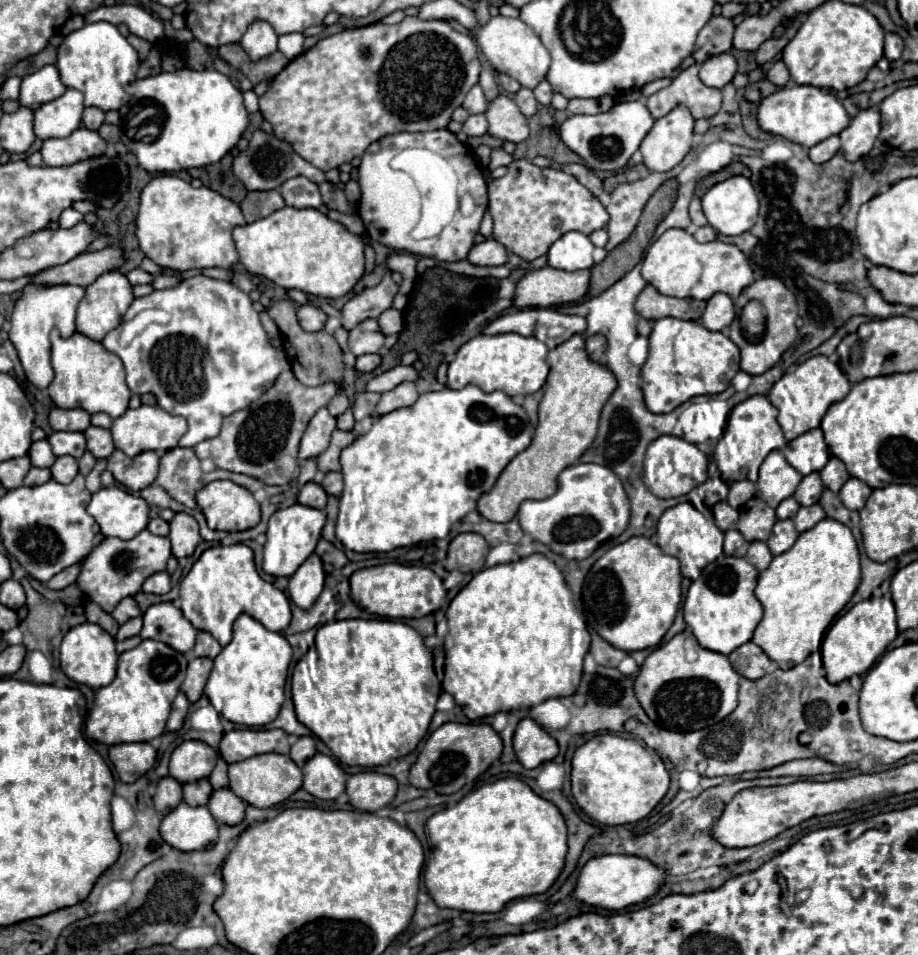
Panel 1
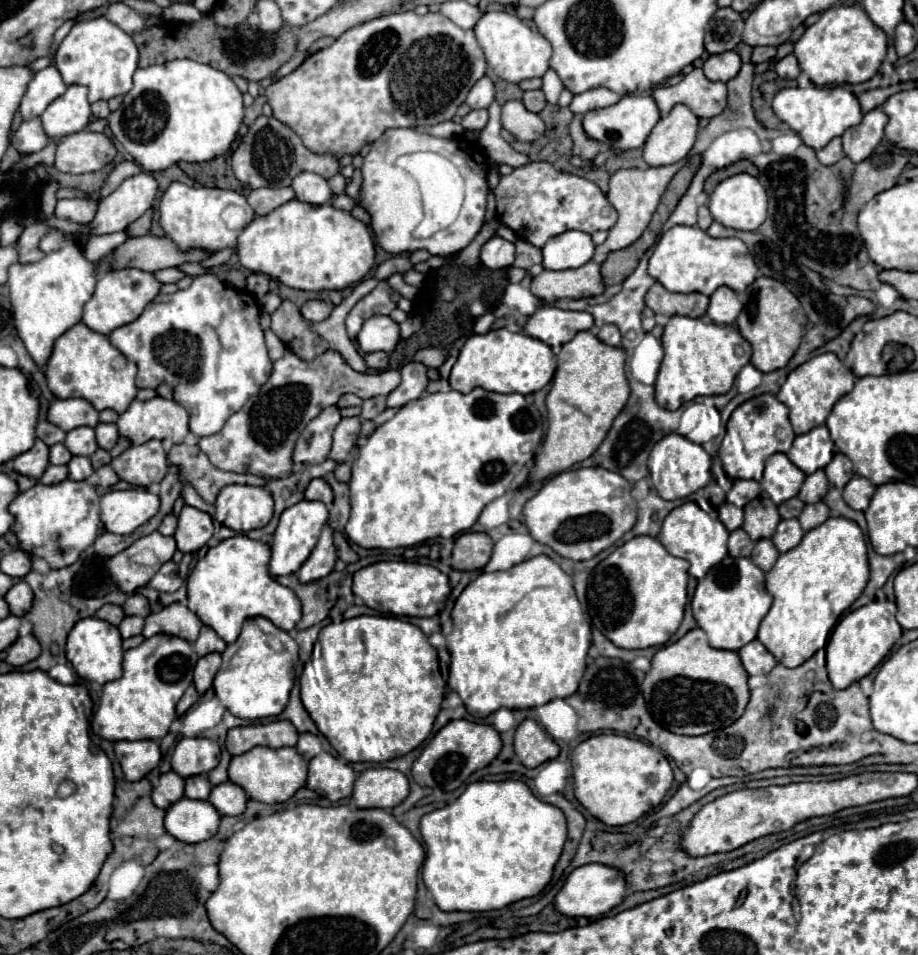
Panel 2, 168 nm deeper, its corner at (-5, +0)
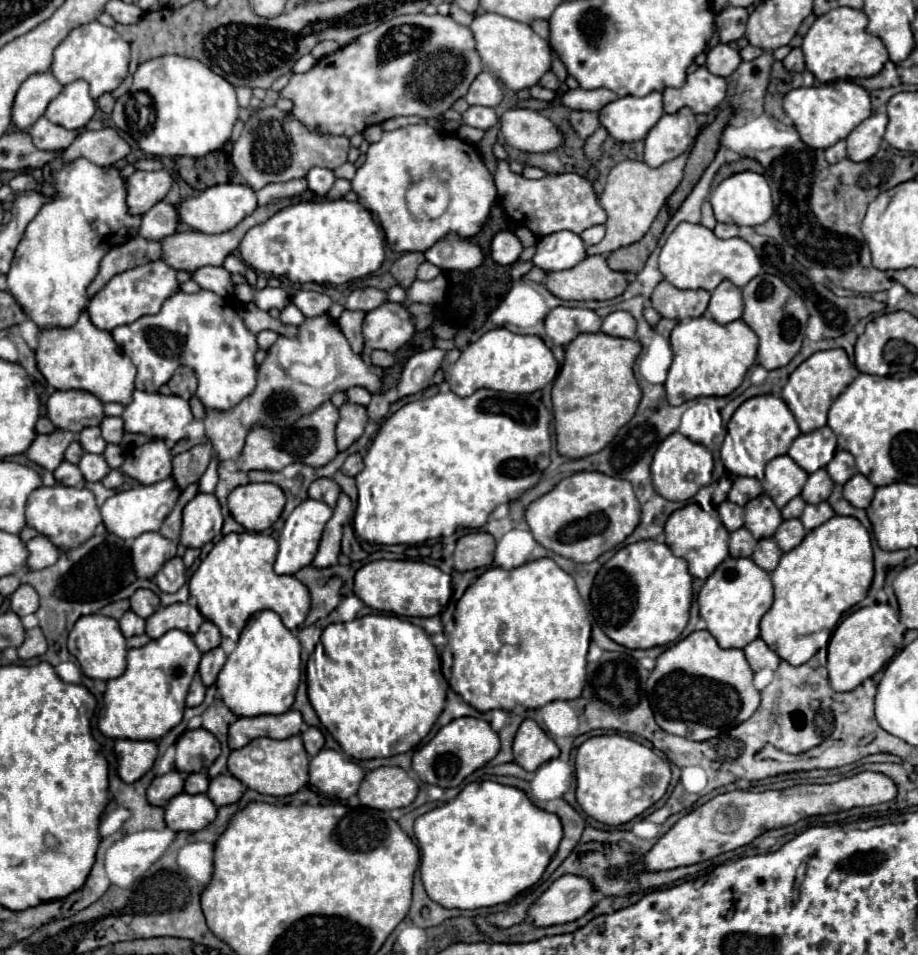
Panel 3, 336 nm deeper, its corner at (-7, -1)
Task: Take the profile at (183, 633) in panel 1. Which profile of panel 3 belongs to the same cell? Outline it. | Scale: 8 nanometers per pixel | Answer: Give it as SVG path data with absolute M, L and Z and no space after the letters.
M174 603L168 607L160 607L154 615L146 619L146 635L158 639L170 629L180 629L188 635L194 635L202 623L204 617L198 607L188 603Z

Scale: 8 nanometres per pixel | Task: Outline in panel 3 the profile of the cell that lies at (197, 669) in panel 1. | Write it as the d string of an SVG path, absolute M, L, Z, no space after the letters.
M222 647L212 649L210 653L204 653L204 655L202 655L198 673L200 673L202 683L204 683L206 687L214 685L214 681L216 681L216 677L218 677L218 673L220 673L220 669L222 669L224 663L226 663L226 653L222 651Z

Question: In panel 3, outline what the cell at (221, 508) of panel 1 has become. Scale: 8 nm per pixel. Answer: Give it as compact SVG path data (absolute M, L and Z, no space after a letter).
M248 483L228 495L228 509L246 531L270 529L280 517L284 503L282 489L272 483Z

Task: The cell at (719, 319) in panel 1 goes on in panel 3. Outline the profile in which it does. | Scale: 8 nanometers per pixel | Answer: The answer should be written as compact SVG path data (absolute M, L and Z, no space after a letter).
M722 281L712 291L708 311L712 313L714 321L718 321L720 325L726 325L726 323L732 323L732 321L740 319L742 311L744 311L740 289L736 285L732 285L730 281Z

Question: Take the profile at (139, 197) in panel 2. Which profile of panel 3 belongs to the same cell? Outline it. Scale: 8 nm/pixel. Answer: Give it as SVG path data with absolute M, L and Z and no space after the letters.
M136 171L126 179L126 205L130 215L144 215L170 191L172 177L160 171Z

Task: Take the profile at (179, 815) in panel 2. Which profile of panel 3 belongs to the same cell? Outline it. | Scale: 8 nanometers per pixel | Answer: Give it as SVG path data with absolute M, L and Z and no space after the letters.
M180 793L170 799L166 807L166 825L172 831L196 833L206 829L216 819L216 805L206 795L188 795Z

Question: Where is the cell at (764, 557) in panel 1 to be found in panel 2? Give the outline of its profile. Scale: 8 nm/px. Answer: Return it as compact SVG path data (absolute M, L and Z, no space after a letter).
M764 538L764 540L758 540L758 542L756 542L750 558L752 558L752 562L754 562L758 568L762 568L764 572L768 572L768 570L774 566L778 554L780 554L780 552L778 552L776 546L772 544L772 540Z

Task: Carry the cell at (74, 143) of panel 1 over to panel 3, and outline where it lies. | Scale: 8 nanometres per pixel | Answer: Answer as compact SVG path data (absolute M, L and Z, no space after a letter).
M110 127L100 131L86 131L74 139L70 147L64 149L62 161L64 165L84 157L98 167L114 165L130 153L130 145Z

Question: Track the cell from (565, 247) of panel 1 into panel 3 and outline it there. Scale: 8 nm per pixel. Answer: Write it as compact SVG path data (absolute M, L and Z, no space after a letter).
M558 231L538 239L538 251L532 263L544 271L562 271L576 267L586 257L586 243L580 235Z

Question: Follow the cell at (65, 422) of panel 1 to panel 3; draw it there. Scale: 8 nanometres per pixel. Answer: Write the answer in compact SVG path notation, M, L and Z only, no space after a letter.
M54 391L46 403L48 419L64 431L80 433L86 427L100 425L104 419L102 401L82 391Z

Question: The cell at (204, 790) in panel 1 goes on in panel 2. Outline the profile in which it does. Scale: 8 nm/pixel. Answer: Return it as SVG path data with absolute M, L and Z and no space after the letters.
M190 776L186 780L186 788L184 788L184 796L194 798L194 800L206 800L212 792L212 784L206 776Z

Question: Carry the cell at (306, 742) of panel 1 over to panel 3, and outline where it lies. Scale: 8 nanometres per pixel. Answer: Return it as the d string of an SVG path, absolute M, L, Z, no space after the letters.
M308 727L300 737L302 737L302 743L310 757L314 757L324 747L324 735L316 727Z

